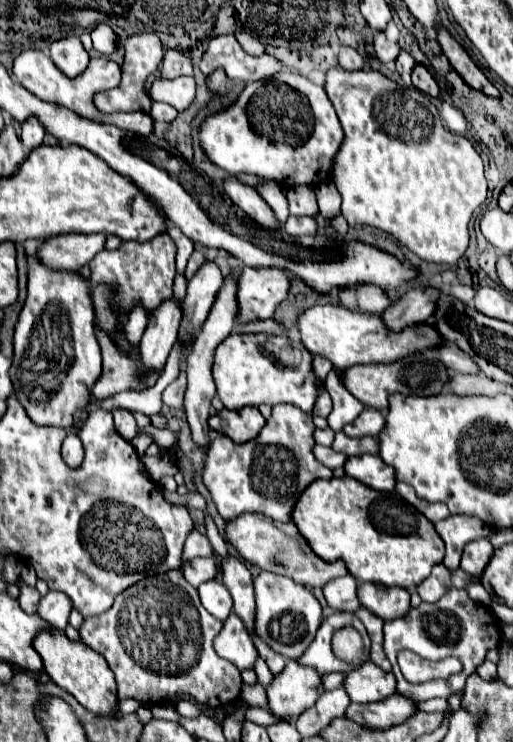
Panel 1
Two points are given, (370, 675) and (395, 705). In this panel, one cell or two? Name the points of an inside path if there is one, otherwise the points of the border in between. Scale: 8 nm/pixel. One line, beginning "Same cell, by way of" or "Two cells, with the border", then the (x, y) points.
Two cells, with the border (350, 702), (360, 704), (376, 703), (382, 700), (387, 700), (389, 697), (391, 697), (392, 694), (395, 694), (397, 692)

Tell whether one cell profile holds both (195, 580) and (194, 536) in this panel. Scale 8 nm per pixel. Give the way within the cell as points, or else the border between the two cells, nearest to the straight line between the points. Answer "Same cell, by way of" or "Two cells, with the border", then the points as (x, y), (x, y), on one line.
Two cells, with the border (182, 564), (192, 561), (194, 558), (197, 558), (198, 556), (202, 558), (214, 556)

